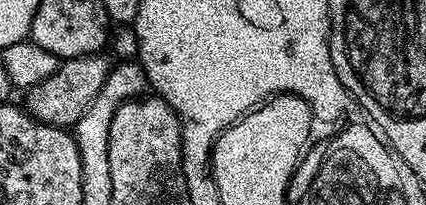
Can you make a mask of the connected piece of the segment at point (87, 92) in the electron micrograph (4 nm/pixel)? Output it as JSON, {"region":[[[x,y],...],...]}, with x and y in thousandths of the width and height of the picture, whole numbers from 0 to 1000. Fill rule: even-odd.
{"region":[[[230,259],[185,273],[181,288],[155,288],[136,322],[136,337],[110,395],[92,395],[92,415],[66,429],[56,449],[56,537],[66,541],[77,576],[94,600],[108,600],[122,620],[150,620],[171,629],[183,615],[195,551],[223,473],[230,468],[244,400],[258,351],[261,307],[244,288],[246,268]]]}

